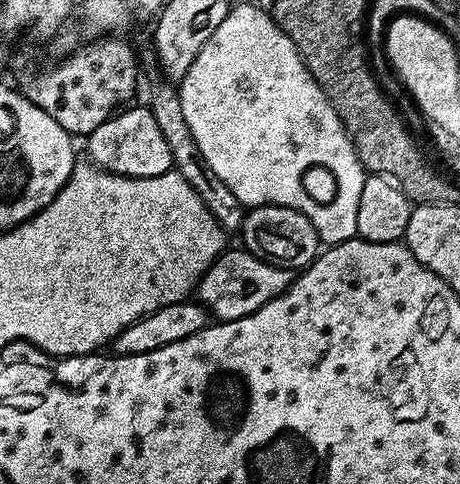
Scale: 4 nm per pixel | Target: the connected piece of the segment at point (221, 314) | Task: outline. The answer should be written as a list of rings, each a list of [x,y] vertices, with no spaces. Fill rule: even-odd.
[[[244,248],[232,249],[222,253],[213,262],[213,266],[201,277],[195,290],[196,300],[204,305],[217,321],[234,321],[259,311],[259,307],[285,292],[285,288],[294,278],[290,270],[273,266]]]

